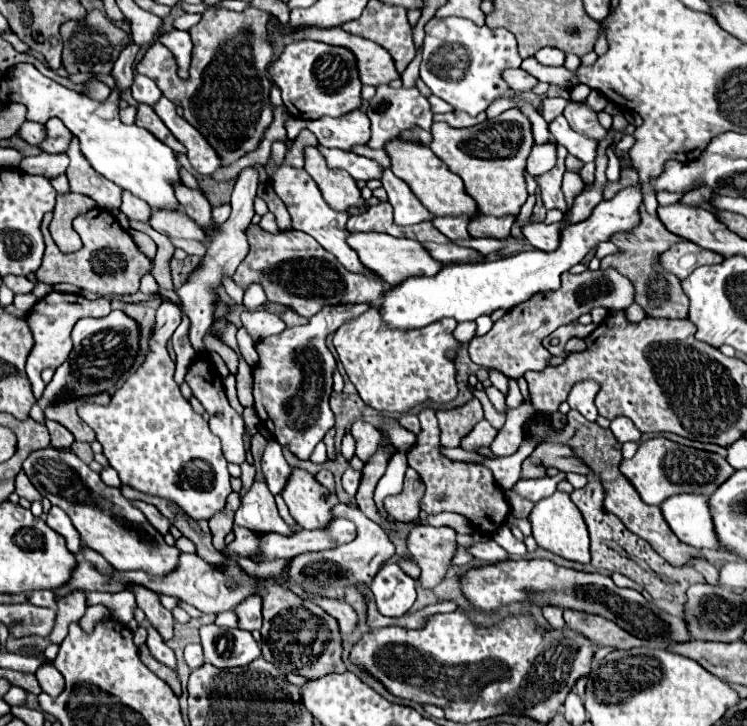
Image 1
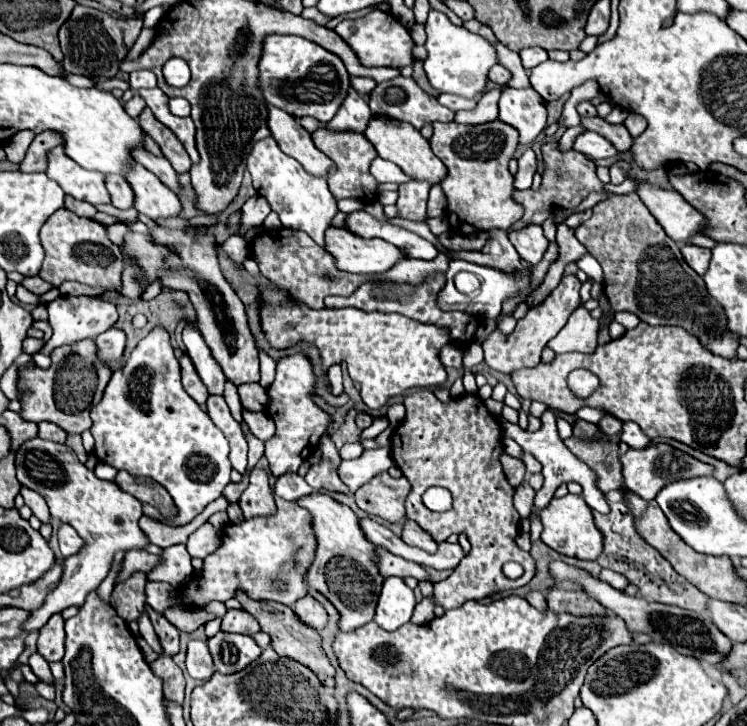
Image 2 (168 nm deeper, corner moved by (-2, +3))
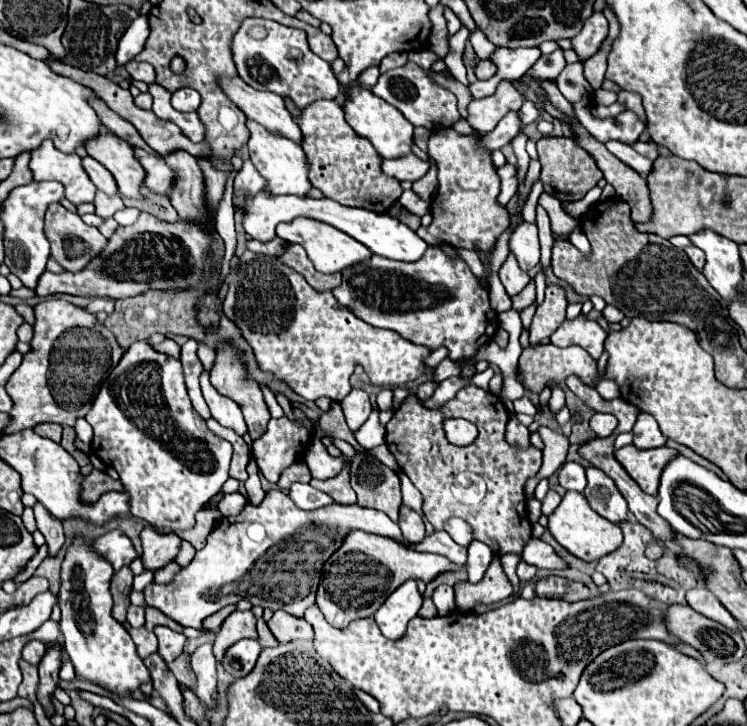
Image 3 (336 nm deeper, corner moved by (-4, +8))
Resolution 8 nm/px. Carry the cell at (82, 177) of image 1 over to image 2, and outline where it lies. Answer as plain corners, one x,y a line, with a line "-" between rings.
63,145
53,147
47,157
49,157
49,167
45,171
47,177
57,181
67,195
89,201
93,205
111,201
103,181
105,175
95,171
85,171
81,165
75,165
75,161
63,155

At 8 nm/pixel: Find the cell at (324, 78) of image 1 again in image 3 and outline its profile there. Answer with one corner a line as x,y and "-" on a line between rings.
245,18
233,34
231,52
237,74
249,86
253,86
255,90
265,88
279,96
289,96
297,108
305,108
319,98
333,100
341,94
331,64
309,50
303,30
289,28
265,18

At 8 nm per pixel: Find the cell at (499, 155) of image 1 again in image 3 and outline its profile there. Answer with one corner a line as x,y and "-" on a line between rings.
453,128
433,132
429,138
429,158
437,166
437,196
431,202
433,222
427,228
419,228
417,234
429,246
453,244
455,248
479,250
487,254
499,234
509,226
507,208
497,204
499,176
491,164
491,154
477,150
479,136
459,136

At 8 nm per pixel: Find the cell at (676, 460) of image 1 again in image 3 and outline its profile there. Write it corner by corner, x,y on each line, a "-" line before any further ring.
633,444
615,450
617,462
625,468
625,472
639,484
645,494
657,496
659,476
665,464
677,454
673,448
653,448
653,450
639,450

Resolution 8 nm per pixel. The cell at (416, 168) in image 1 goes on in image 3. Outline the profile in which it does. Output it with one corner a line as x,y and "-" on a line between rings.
357,84
343,90
343,94
347,96
343,100
343,112
345,112
347,124
351,124
351,128
359,136
367,138
383,158
399,158
399,156
411,152
413,124
409,124
401,116
401,112
397,112
397,108
391,108
391,104
385,104
385,100
381,100
379,96
373,96
371,90
367,90
363,86
357,86

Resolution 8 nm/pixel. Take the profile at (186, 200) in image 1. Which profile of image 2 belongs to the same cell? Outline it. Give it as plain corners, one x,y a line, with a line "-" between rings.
139,149
133,153
135,161
139,161
147,171
155,173
167,187
171,187
173,193
181,193
181,185
179,185
179,175
175,173
175,169
171,167
171,163
163,157
155,157
153,153
145,151
145,149

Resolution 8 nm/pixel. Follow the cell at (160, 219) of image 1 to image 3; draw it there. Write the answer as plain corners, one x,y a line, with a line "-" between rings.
101,126
101,136
89,142
91,144
85,146
87,154
97,162
101,162
113,174
119,194
129,198
139,198
141,196
139,192
143,190
145,172
141,164
135,160
129,144
113,136
113,132
109,132
109,128
105,130
103,126

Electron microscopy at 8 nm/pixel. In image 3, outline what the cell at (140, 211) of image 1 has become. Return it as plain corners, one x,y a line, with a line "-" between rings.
87,154
81,156
81,164
83,164
83,168
85,168
89,180
91,180
99,190
103,190
103,192
109,194
109,196
117,194
115,178
111,176
111,172
109,172
105,166
101,166
97,160
93,160
93,158
87,156

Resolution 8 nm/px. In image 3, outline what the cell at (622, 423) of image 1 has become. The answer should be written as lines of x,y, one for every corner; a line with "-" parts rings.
641,412
635,426
633,426
633,444
637,448
657,448
657,446
665,446
667,444
667,438
661,434
655,418
647,412

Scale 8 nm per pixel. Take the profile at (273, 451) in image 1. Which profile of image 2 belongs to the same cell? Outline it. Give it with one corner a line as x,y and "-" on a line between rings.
285,473
283,477
277,477
273,491
277,497
283,497
287,501
297,501
299,497
313,493
313,489
307,485
307,481
297,473

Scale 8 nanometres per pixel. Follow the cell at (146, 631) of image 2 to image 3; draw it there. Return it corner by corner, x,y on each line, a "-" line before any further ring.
129,604
127,608
127,622
133,626
133,628
141,628
145,624
145,610
141,606
133,606

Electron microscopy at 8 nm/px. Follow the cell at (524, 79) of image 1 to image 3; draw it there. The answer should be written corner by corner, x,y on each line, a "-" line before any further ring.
481,60
475,68
473,68
477,80
489,80
495,72
497,72
497,66
491,62
491,60

